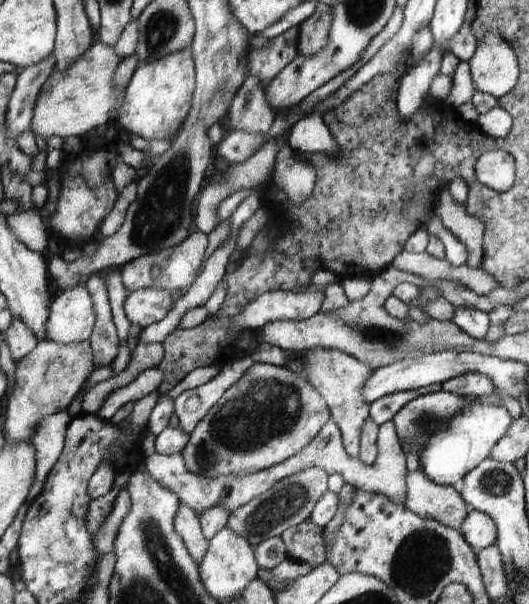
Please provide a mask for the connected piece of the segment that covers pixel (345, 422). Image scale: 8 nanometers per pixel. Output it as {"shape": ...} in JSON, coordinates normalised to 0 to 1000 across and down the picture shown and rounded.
{"shape":[[[594,576],[577,579],[571,591],[575,591],[571,611],[582,618],[584,632],[607,649],[622,671],[626,692],[643,709],[654,750],[662,753],[662,760],[679,763],[681,720],[684,720],[684,707],[688,707],[688,697],[696,694],[701,672],[701,667],[688,661],[684,647],[688,647],[688,631],[696,631],[703,621],[703,608],[688,604],[679,594],[643,579]]]}

